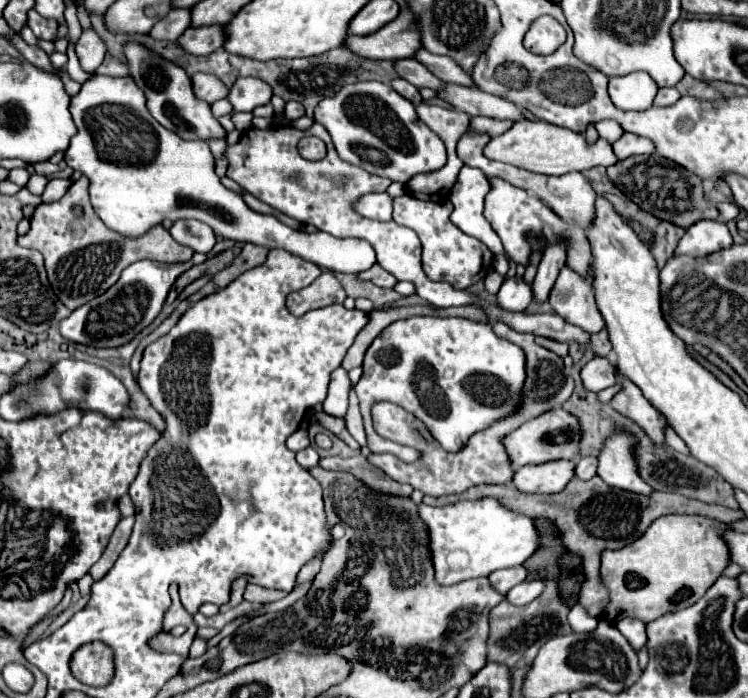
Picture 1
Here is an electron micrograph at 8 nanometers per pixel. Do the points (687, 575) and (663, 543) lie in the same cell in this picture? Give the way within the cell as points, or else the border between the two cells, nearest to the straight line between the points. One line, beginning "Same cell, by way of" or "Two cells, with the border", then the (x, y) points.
Same cell, by way of (670, 564)

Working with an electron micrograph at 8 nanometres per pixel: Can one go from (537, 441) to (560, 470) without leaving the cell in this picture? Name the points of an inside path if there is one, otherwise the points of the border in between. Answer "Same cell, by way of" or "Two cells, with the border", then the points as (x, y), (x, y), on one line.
Two cells, with the border (514, 470), (519, 469), (524, 465), (541, 465), (542, 463), (548, 463), (548, 461), (555, 461), (560, 459), (574, 460)

